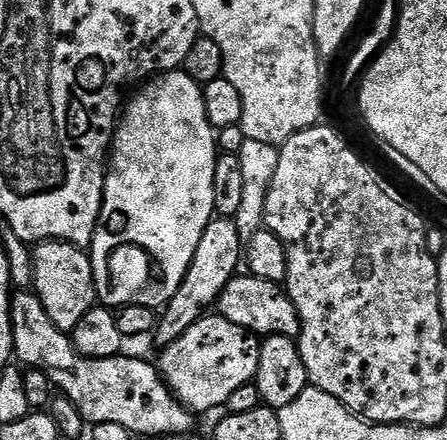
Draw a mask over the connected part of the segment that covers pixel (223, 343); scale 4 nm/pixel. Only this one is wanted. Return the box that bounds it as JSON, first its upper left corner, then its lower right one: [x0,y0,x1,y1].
[157,314,260,413]

